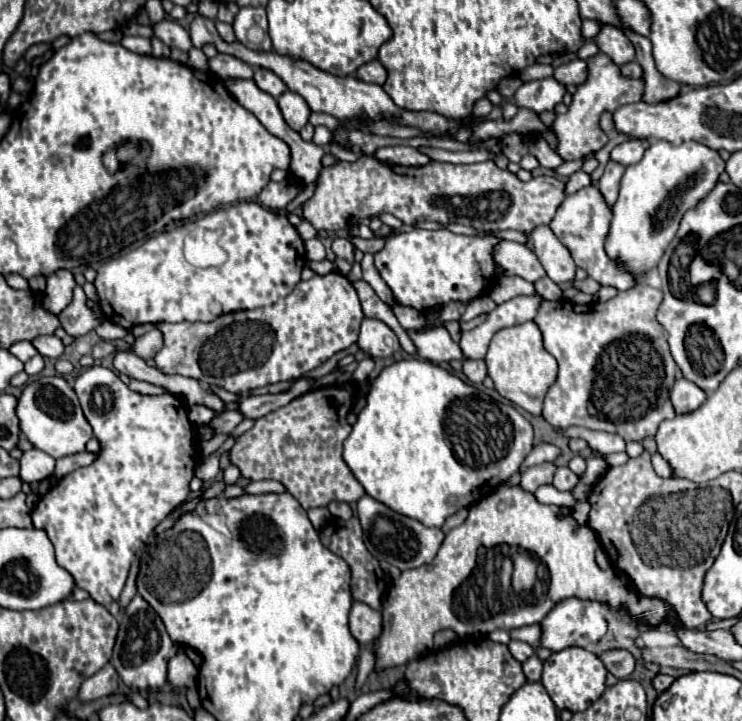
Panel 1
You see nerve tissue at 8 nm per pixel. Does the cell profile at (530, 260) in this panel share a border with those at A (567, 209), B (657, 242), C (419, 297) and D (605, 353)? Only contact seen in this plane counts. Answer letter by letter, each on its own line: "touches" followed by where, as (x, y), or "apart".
A: apart
B: apart
C: touches (494, 259)
D: apart

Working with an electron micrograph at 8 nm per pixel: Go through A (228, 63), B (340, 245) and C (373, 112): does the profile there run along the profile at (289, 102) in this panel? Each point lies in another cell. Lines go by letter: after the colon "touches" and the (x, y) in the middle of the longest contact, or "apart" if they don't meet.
A: apart
B: apart
C: touches (302, 98)

